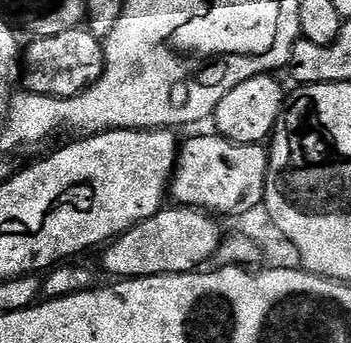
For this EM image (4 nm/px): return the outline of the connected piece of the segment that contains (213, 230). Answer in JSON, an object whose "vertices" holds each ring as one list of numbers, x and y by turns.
{"vertices":[[166,206,152,218,114,237,101,249,102,268,113,278,135,280,137,276,167,276,201,269,205,260,215,259,224,231,211,213,200,208]]}

